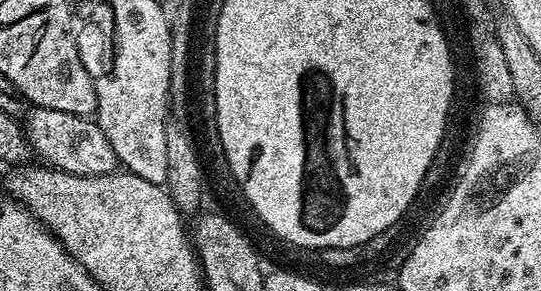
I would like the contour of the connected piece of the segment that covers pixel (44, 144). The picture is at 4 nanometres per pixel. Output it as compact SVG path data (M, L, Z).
M36 107L28 111L29 118L24 118L23 121L25 135L29 139L29 146L33 148L34 154L44 164L67 171L71 175L84 177L118 172L119 162L115 151L112 150L106 135L97 126L96 120L89 117L76 117L74 113L67 111L51 111Z

